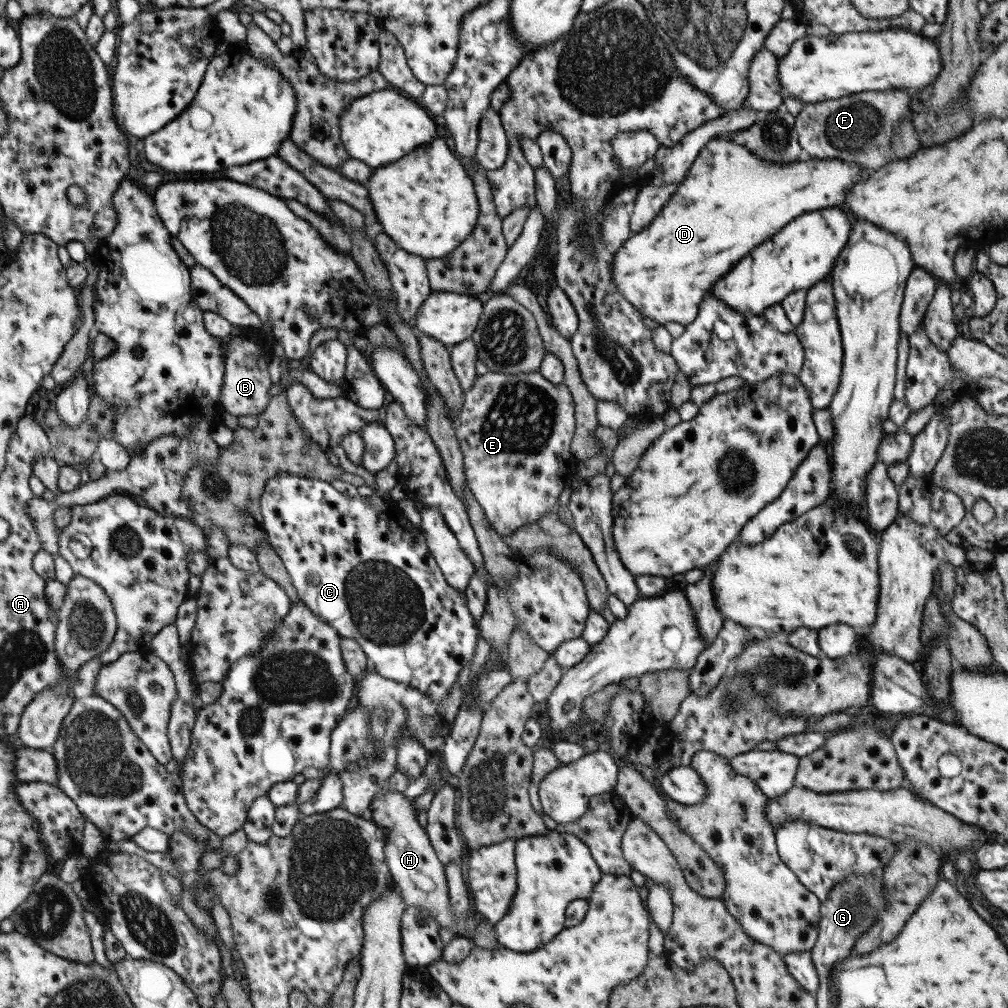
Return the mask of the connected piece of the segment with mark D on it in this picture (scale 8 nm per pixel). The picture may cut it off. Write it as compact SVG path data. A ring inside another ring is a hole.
M719 138L705 143L691 167L676 186L675 192L663 203L650 224L625 240L613 251L611 276L623 298L641 315L657 324L678 322L685 326L698 313L699 303L720 278L727 274L751 249L771 239L790 220L800 214L827 207L842 207L846 190L869 175L861 166L843 160L813 160L802 156L789 164L765 162L755 158L746 148Z

